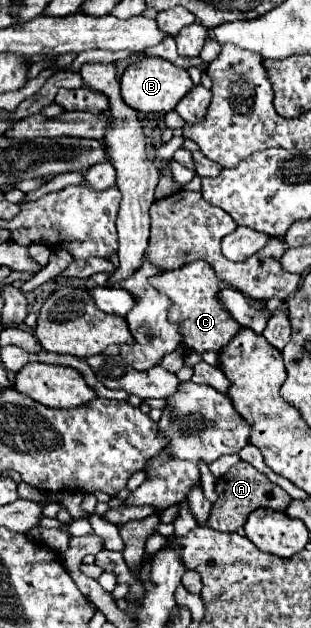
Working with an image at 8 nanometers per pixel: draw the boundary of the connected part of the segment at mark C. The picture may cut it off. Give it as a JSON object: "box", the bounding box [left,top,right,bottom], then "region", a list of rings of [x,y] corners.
{"box":[149,261,241,365],"region":[[[195,261],[191,265],[185,265],[183,269],[165,271],[149,279],[149,283],[163,295],[167,295],[173,303],[169,309],[169,319],[179,323],[179,333],[183,335],[185,347],[193,353],[185,357],[185,365],[197,365],[201,361],[201,353],[205,351],[219,351],[225,347],[241,329],[233,317],[229,317],[229,311],[217,301],[217,293],[221,289],[235,289],[233,285],[221,281],[215,273],[215,269],[207,261]]]}

